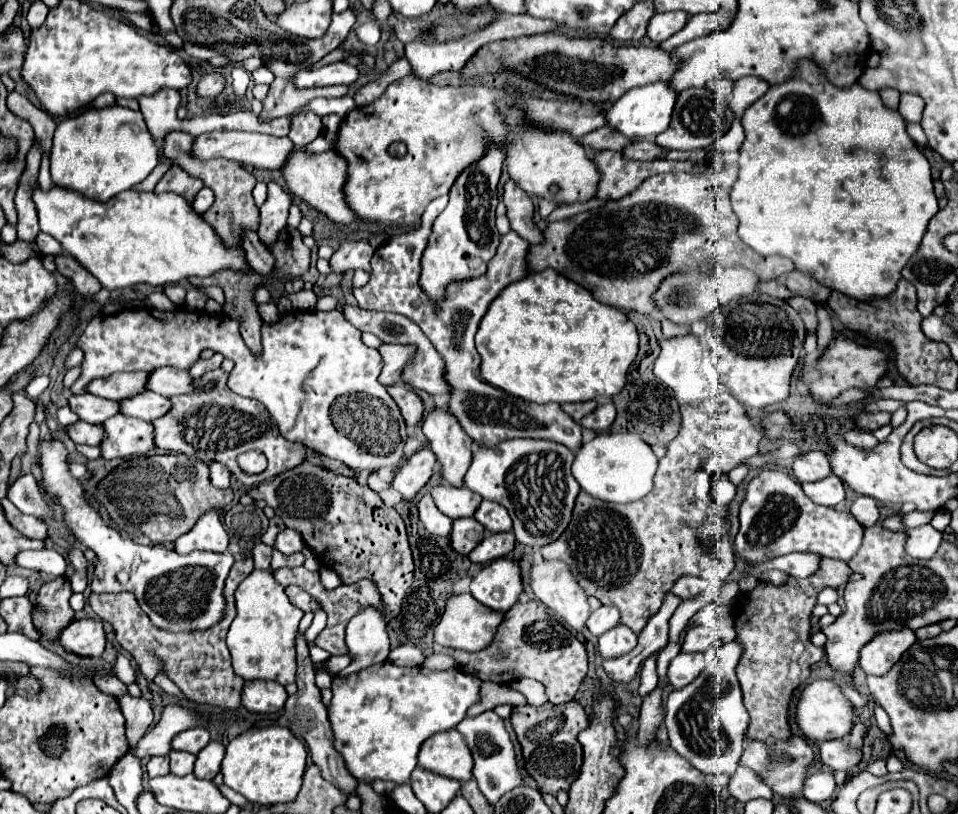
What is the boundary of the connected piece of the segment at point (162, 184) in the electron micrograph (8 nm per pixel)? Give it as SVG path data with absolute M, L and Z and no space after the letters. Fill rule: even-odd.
M172 166L164 176L162 180L156 184L156 192L176 192L180 196L184 196L188 202L194 200L194 196L198 194L198 190L202 188L204 184L200 182L200 178L194 178L194 176L188 176L184 170L180 170L180 166Z

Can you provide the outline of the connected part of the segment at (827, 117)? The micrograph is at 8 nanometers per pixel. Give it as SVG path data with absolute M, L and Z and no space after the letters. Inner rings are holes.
M800 62L796 78L792 78L788 84L772 86L772 90L768 90L768 94L764 94L760 100L756 100L752 106L746 108L746 112L742 116L742 126L744 126L746 140L740 148L738 180L734 182L732 190L730 190L732 208L734 208L734 214L738 216L738 236L742 238L742 242L748 244L752 250L756 250L762 256L778 254L778 256L790 258L800 272L812 276L816 282L820 282L822 286L828 286L830 290L848 294L850 298L872 300L872 298L884 298L884 296L892 294L898 286L898 280L902 278L902 274L900 274L902 268L908 264L912 254L918 250L918 246L928 230L930 218L936 216L936 212L938 212L930 163L926 160L924 152L916 146L916 142L908 136L904 118L898 112L884 108L878 92L868 92L860 84L852 84L848 88L836 88L830 82L826 82L822 70L816 64L810 66L808 62ZM792 94L804 94L804 102L800 102L798 106L792 108L788 120L782 118L782 124L786 124L786 130L784 130L784 126L776 126L776 106L784 98L790 98Z

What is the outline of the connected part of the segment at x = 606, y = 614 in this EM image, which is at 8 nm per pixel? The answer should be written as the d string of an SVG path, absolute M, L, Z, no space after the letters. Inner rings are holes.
M602 606L596 612L590 614L586 626L592 632L592 636L602 636L604 632L612 630L620 622L620 612L614 606Z

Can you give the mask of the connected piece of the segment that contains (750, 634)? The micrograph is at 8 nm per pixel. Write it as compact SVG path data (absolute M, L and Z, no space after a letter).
M820 558L818 570L808 578L788 576L780 586L772 582L758 582L758 586L740 596L736 616L736 642L742 646L742 658L736 674L744 694L744 706L750 714L750 726L746 736L774 746L780 740L790 738L788 728L788 702L800 684L810 676L810 666L822 660L824 648L814 646L810 640L810 614L816 606L816 596L824 588L838 588L852 578L852 570L846 562Z

